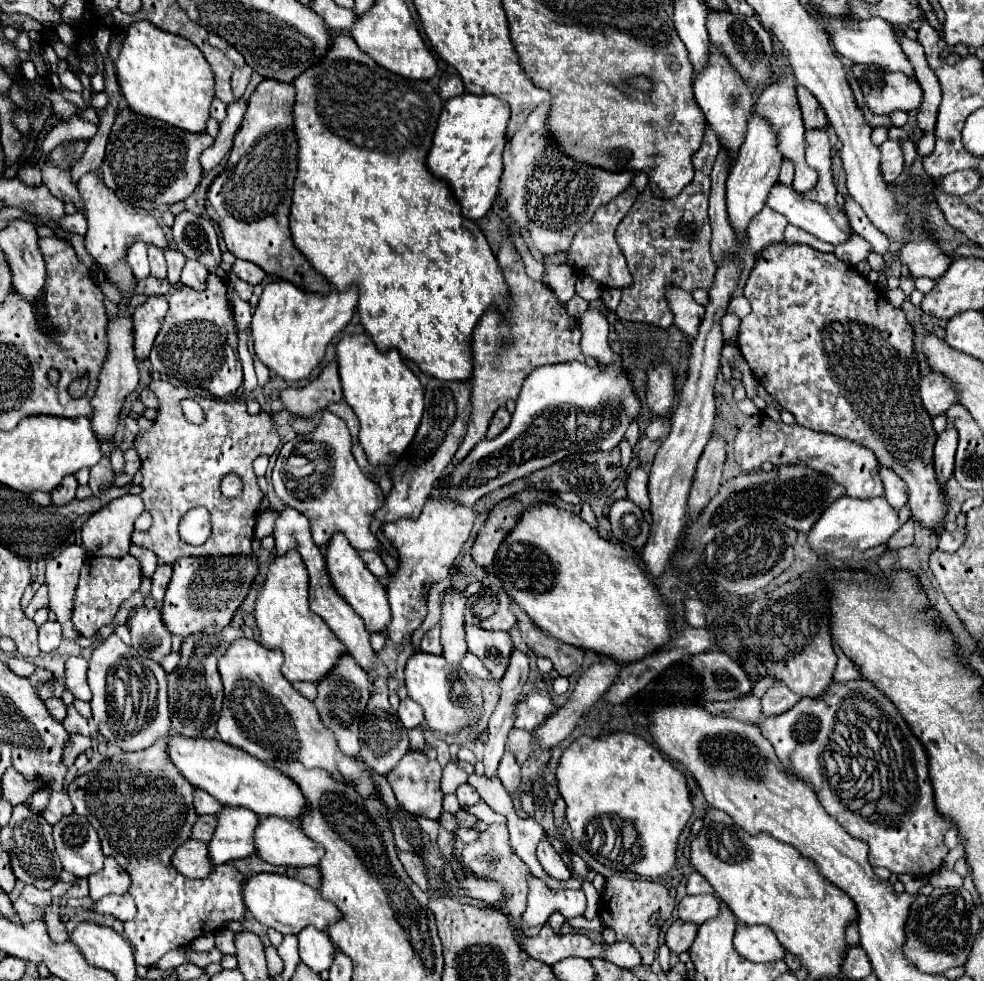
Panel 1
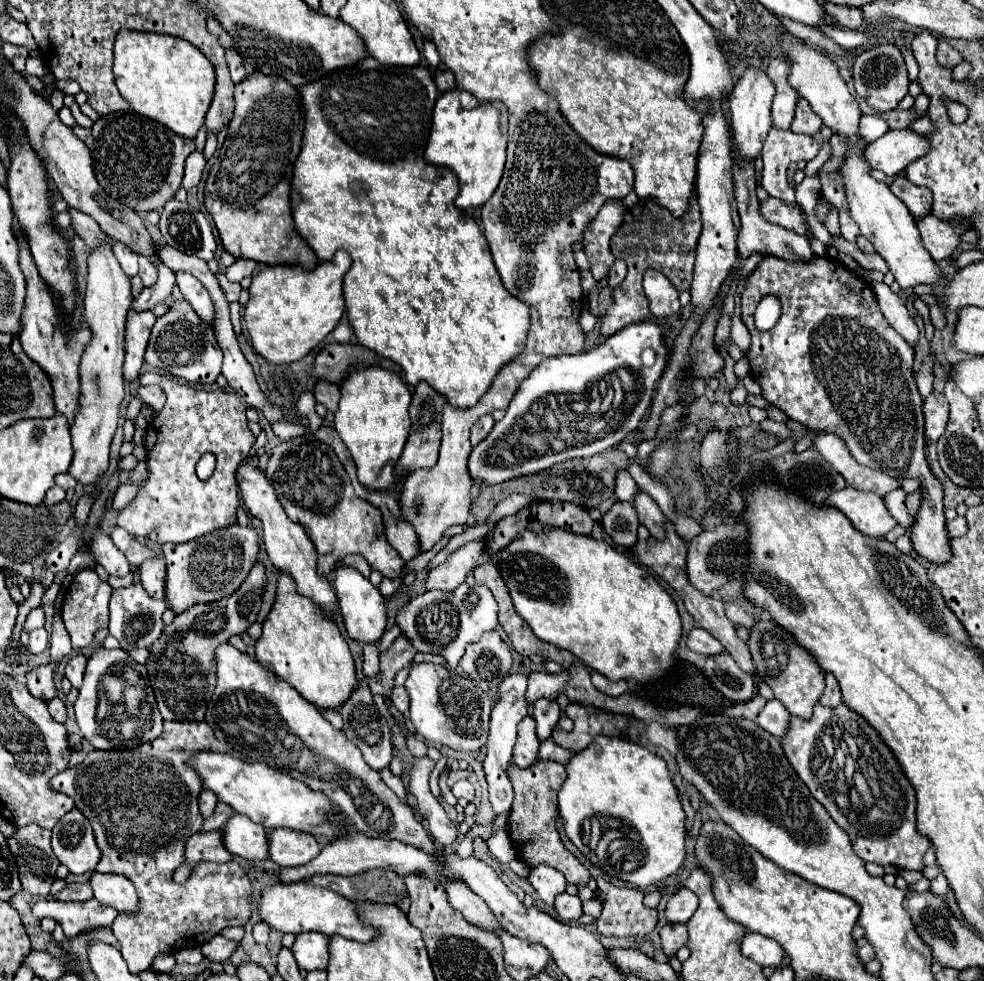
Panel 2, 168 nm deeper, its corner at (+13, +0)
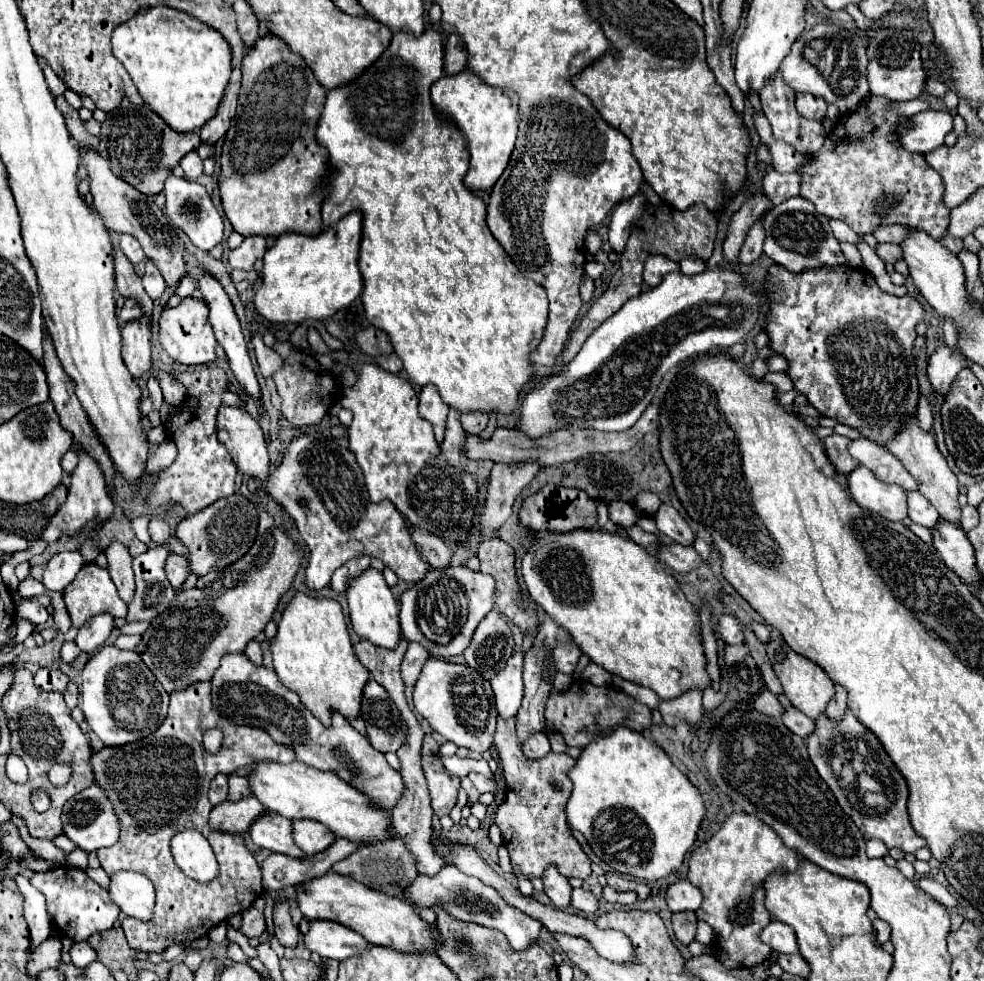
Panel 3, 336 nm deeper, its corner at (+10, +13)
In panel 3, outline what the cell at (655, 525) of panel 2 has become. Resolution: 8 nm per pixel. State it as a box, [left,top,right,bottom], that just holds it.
[654,503,694,545]

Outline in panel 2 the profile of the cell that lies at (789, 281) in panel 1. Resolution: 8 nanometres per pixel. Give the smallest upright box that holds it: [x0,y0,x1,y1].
[741,256,951,564]

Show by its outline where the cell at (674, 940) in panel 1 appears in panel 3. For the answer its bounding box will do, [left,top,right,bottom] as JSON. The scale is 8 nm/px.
[672,911,696,945]

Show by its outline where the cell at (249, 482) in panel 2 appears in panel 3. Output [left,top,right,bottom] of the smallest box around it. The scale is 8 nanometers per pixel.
[216,407,270,497]

